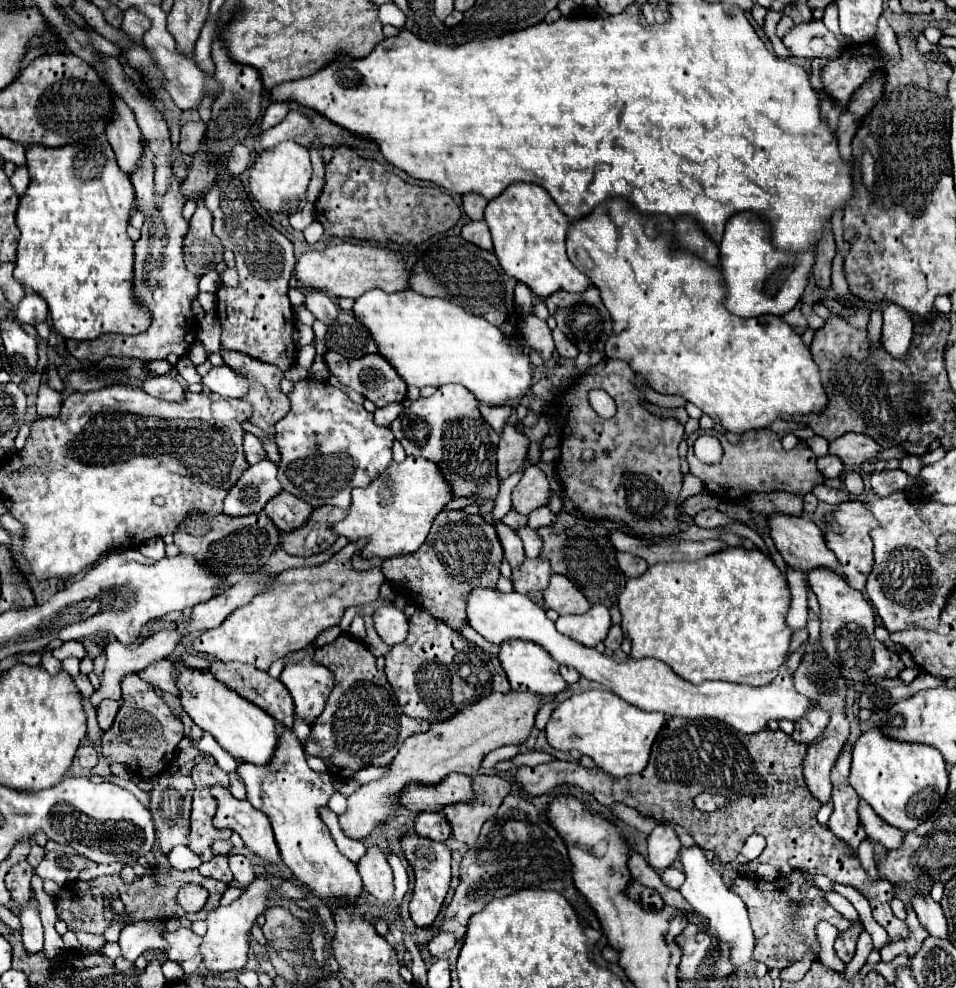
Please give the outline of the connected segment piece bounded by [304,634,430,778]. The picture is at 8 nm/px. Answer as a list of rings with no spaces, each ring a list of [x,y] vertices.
[[[340,634],[332,644],[316,648],[312,658],[334,674],[336,684],[324,712],[316,718],[304,748],[308,754],[322,758],[332,776],[352,778],[358,768],[384,766],[396,756],[400,744],[410,734],[426,732],[430,728],[428,720],[408,718],[402,712],[386,674],[376,666],[374,654],[356,638]]]

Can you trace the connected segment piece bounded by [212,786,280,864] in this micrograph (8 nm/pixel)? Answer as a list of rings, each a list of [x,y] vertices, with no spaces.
[[[220,786],[212,788],[212,794],[218,800],[218,810],[214,816],[216,828],[232,828],[240,834],[248,850],[252,850],[258,858],[276,864],[280,854],[274,842],[270,820],[260,810],[252,808],[248,800],[236,800],[228,790]]]

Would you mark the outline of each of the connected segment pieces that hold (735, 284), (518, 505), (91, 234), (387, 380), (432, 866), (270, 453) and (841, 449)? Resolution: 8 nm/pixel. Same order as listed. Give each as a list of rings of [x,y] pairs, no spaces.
[[[732,216],[728,220],[724,238],[720,242],[720,256],[724,256],[724,264],[720,272],[724,276],[724,306],[736,316],[752,318],[762,314],[784,316],[790,312],[808,282],[808,274],[812,270],[814,252],[788,254],[772,248],[768,240],[768,228],[764,228],[764,220],[756,220],[756,216]]]
[[[528,466],[522,474],[522,480],[512,490],[512,508],[520,514],[530,514],[532,510],[546,506],[550,496],[550,484],[546,474],[538,466]]]
[[[106,136],[54,150],[30,144],[26,160],[30,186],[16,212],[22,236],[18,240],[14,278],[46,300],[54,330],[68,340],[94,340],[108,332],[144,332],[152,322],[152,312],[148,306],[138,304],[134,296],[134,242],[126,234],[134,210],[134,192],[130,178],[120,172]]]
[[[330,350],[330,352],[326,352],[324,360],[326,360],[330,372],[338,378],[340,384],[360,392],[364,398],[372,400],[376,406],[384,406],[388,402],[402,402],[406,398],[406,384],[404,384],[404,380],[396,374],[396,370],[380,354],[368,354],[368,356],[362,356],[362,358],[348,360],[348,358],[340,356],[338,352]]]
[[[410,832],[410,834],[402,836],[402,852],[416,874],[416,888],[414,888],[414,896],[410,902],[410,916],[412,916],[416,926],[430,928],[434,924],[434,920],[442,908],[442,902],[448,894],[448,888],[450,888],[450,878],[452,878],[452,874],[450,874],[450,850],[442,842],[432,842],[428,838],[420,838],[414,832]]]
[[[220,352],[224,362],[238,374],[242,374],[250,388],[248,388],[248,394],[242,398],[246,402],[252,404],[252,416],[248,418],[250,424],[258,426],[262,432],[266,432],[266,438],[262,438],[262,446],[266,450],[266,458],[274,464],[280,464],[280,452],[278,452],[278,446],[276,446],[276,436],[274,436],[274,424],[276,420],[280,420],[286,412],[288,412],[288,396],[282,394],[280,390],[280,380],[284,378],[282,370],[272,366],[272,364],[260,364],[260,360],[248,360],[242,352]]]
[[[844,434],[838,440],[830,442],[830,454],[836,454],[847,467],[859,467],[868,460],[888,460],[888,458],[902,458],[906,452],[904,448],[882,448],[876,444],[874,438],[866,434]]]

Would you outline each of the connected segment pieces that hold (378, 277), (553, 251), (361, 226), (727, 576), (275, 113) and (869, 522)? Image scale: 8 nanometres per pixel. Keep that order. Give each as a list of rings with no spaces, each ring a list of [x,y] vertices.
[[[342,242],[342,244],[330,244],[322,250],[308,250],[300,254],[294,268],[294,276],[308,290],[324,290],[334,298],[342,296],[358,298],[370,288],[380,288],[384,292],[406,290],[410,274],[406,272],[400,254],[394,254],[384,248]]]
[[[512,184],[512,188],[506,188],[498,198],[488,202],[484,220],[492,232],[494,254],[504,272],[524,282],[536,296],[548,298],[560,290],[588,290],[590,278],[566,254],[566,234],[572,222],[544,188],[536,184]]]
[[[338,146],[326,164],[324,190],[316,200],[316,220],[322,222],[328,236],[368,240],[380,246],[390,242],[418,244],[456,226],[460,206],[436,186],[410,184],[398,174],[388,172],[380,162],[362,158],[346,146]]]
[[[726,548],[724,552],[716,552],[712,556],[706,556],[704,560],[696,562],[696,564],[656,564],[650,566],[648,572],[644,576],[638,578],[630,578],[626,582],[624,592],[618,596],[618,608],[622,616],[621,628],[625,638],[632,642],[632,658],[658,658],[662,662],[666,662],[680,678],[684,678],[690,684],[702,684],[704,680],[724,680],[724,682],[740,682],[740,684],[748,684],[748,686],[760,686],[766,684],[768,680],[772,680],[772,676],[776,674],[776,668],[784,662],[784,656],[788,652],[790,646],[790,636],[792,632],[788,630],[784,618],[786,612],[790,608],[790,590],[786,584],[786,578],[782,576],[782,572],[778,570],[778,566],[772,562],[772,558],[768,558],[766,554],[762,554],[760,550],[746,550],[746,548]]]
[[[284,100],[284,102],[272,102],[268,108],[266,108],[266,114],[262,118],[262,130],[266,128],[272,128],[276,126],[290,110],[290,100]]]
[[[858,500],[836,504],[836,510],[832,512],[832,520],[836,520],[836,524],[840,526],[840,532],[834,532],[832,524],[826,524],[824,526],[826,546],[840,560],[848,584],[852,588],[856,588],[856,590],[864,590],[864,584],[866,584],[866,578],[868,578],[868,570],[872,570],[872,538],[870,538],[868,532],[872,528],[876,528],[876,520],[868,512],[868,508],[864,508]]]

